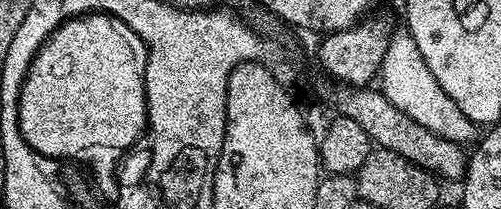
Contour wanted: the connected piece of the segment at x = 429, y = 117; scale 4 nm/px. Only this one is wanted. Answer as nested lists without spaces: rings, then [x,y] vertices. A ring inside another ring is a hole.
[[[395,29],[390,35],[388,48],[380,71],[380,89],[384,97],[400,112],[404,112],[416,124],[424,124],[428,132],[440,136],[444,140],[452,140],[459,144],[473,143],[479,137],[479,123],[473,122],[461,108],[440,88],[436,76],[424,64],[424,56],[420,56],[420,48],[416,48],[416,40],[412,40],[409,30]]]

